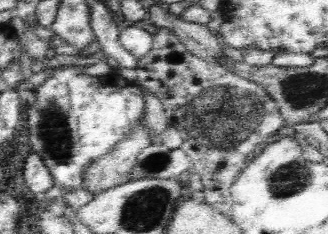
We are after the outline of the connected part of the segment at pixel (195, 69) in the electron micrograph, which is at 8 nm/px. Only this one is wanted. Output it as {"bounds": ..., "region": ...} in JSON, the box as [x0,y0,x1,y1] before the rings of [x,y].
{"bounds":[136,29,285,213],"region":[[[158,29],[152,35],[152,41],[151,50],[143,58],[138,59],[136,83],[158,98],[167,121],[169,121],[169,126],[176,128],[183,137],[180,149],[191,160],[191,171],[201,177],[204,201],[221,213],[229,212],[233,206],[230,188],[238,174],[241,174],[246,167],[247,156],[265,138],[285,126],[280,115],[280,107],[260,86],[241,78],[237,72],[229,72],[223,65],[211,64],[193,56],[172,30]]]}

